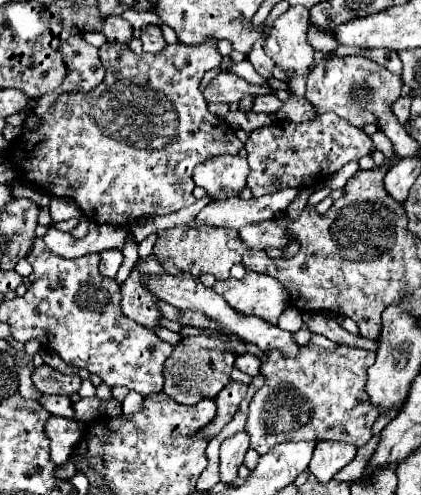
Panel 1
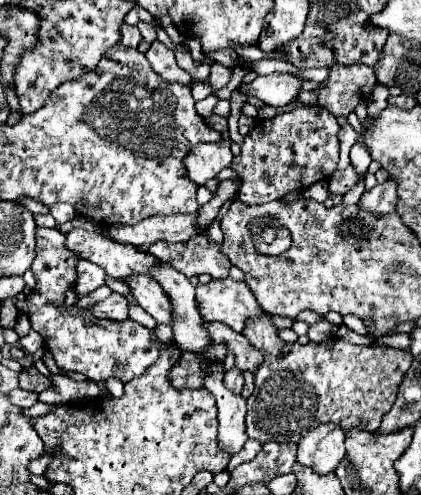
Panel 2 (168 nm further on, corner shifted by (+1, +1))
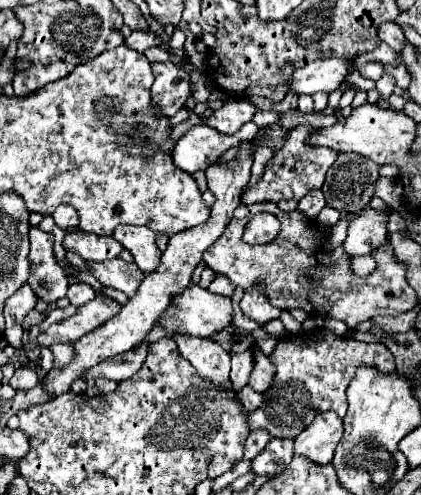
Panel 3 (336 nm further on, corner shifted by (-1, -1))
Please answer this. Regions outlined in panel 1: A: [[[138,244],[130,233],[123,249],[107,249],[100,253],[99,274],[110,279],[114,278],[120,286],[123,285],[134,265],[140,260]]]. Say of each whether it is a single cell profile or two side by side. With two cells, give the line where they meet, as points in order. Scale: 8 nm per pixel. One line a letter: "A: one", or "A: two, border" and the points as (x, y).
A: two, border (121, 250), (122, 262), (116, 271), (115, 277)

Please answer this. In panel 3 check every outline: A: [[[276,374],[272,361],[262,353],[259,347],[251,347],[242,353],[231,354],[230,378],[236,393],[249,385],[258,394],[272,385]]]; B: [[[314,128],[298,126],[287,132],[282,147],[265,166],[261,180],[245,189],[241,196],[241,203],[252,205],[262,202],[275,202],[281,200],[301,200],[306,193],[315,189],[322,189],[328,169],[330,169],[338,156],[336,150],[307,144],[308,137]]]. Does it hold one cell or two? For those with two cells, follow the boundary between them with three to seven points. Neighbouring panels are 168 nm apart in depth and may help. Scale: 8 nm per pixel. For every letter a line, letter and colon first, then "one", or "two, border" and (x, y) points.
A: two, border (253, 347), (252, 369), (247, 381), (248, 384)
B: one

